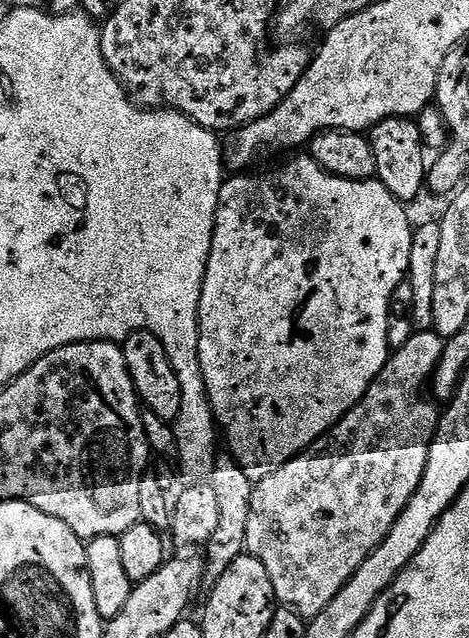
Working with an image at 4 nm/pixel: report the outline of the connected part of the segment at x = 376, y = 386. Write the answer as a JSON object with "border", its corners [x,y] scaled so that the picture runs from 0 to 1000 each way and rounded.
{"border":[[[923,516],[878,522],[872,534],[864,534],[864,541],[846,545],[840,555],[827,561],[825,571],[787,603],[787,610],[770,622],[770,629],[759,638],[740,646],[695,682],[665,694],[644,713],[633,713],[627,719],[618,719],[608,730],[591,734],[582,741],[574,741],[574,748],[554,751],[542,759],[539,785],[531,785],[531,829],[527,831],[525,868],[535,870],[548,879],[557,879],[557,886],[565,889],[565,898],[574,901],[574,911],[586,925],[586,939],[601,950],[618,951],[635,964],[646,966],[648,972],[661,973],[684,962],[701,948],[701,942],[710,942],[710,936],[719,936],[719,929],[727,929],[727,923],[757,903],[761,892],[770,892],[770,886],[780,876],[821,848],[821,842],[838,829],[846,810],[855,810],[855,804],[872,792],[881,773],[889,773],[889,766],[898,760],[898,748],[910,734],[915,704],[919,702],[928,676],[936,671],[936,652],[940,649],[938,639],[925,638],[925,635],[930,636],[925,630],[919,630],[921,633],[908,632],[893,621],[893,611],[908,600],[913,605],[921,599],[932,572],[945,558],[947,536],[949,533]]]}

